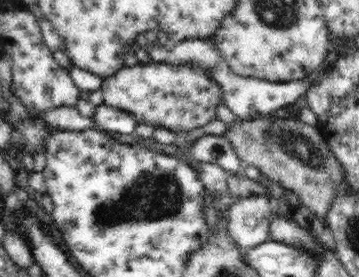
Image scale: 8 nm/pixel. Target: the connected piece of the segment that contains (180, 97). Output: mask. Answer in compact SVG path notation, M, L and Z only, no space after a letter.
M152 61L122 66L114 75L103 78L103 103L132 114L138 124L149 124L155 129L166 128L176 135L184 135L217 119L216 107L223 104L222 88L208 75L208 68L194 64L174 66Z

